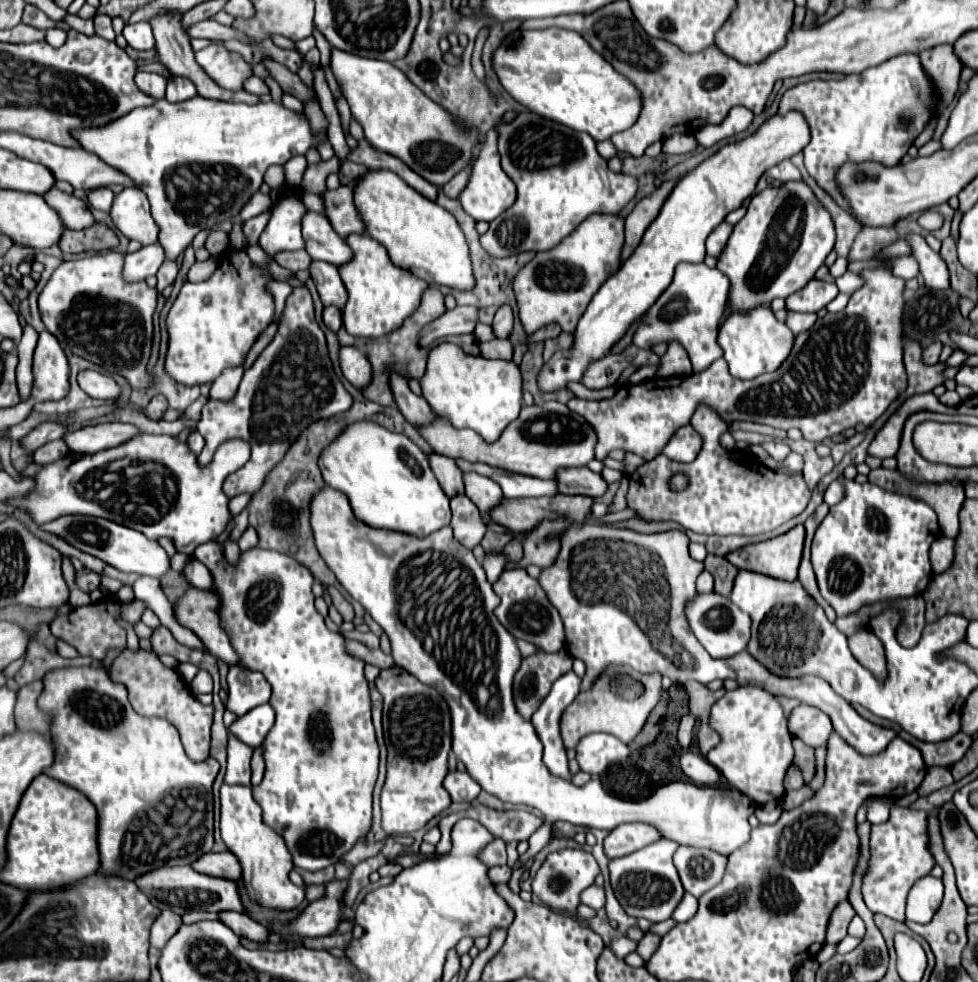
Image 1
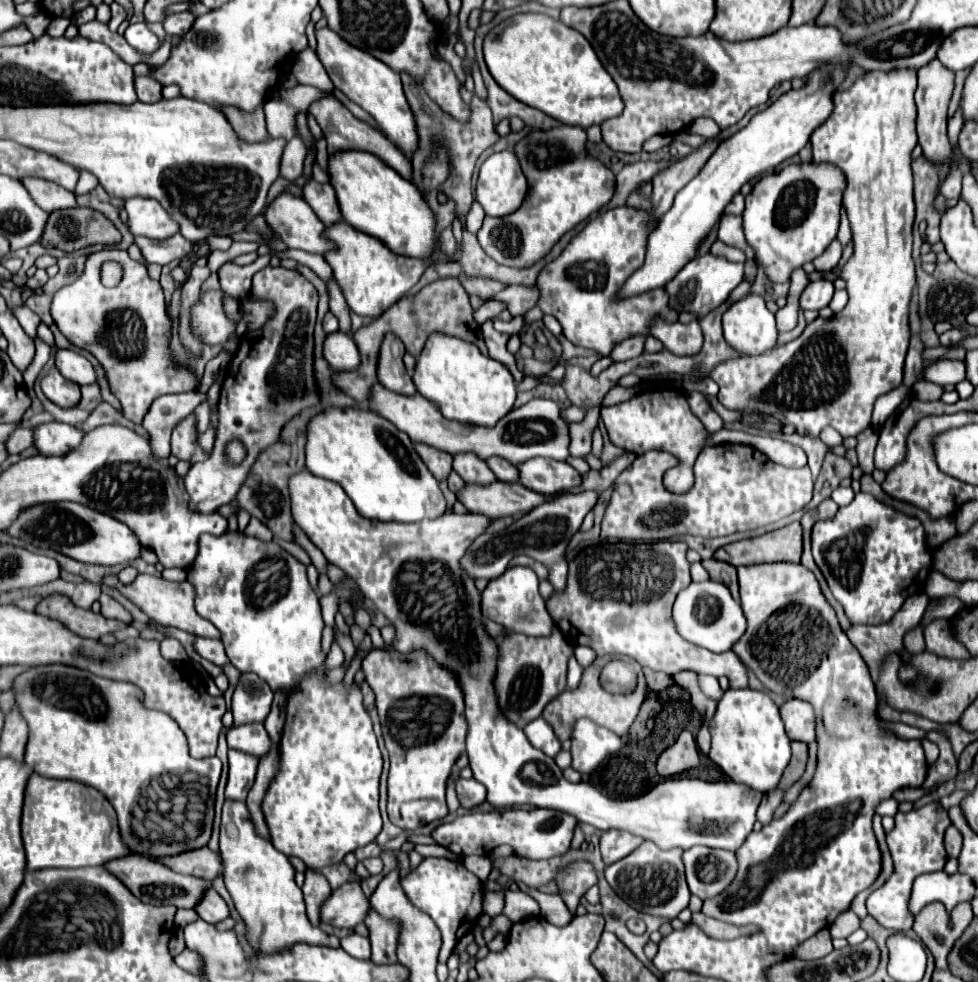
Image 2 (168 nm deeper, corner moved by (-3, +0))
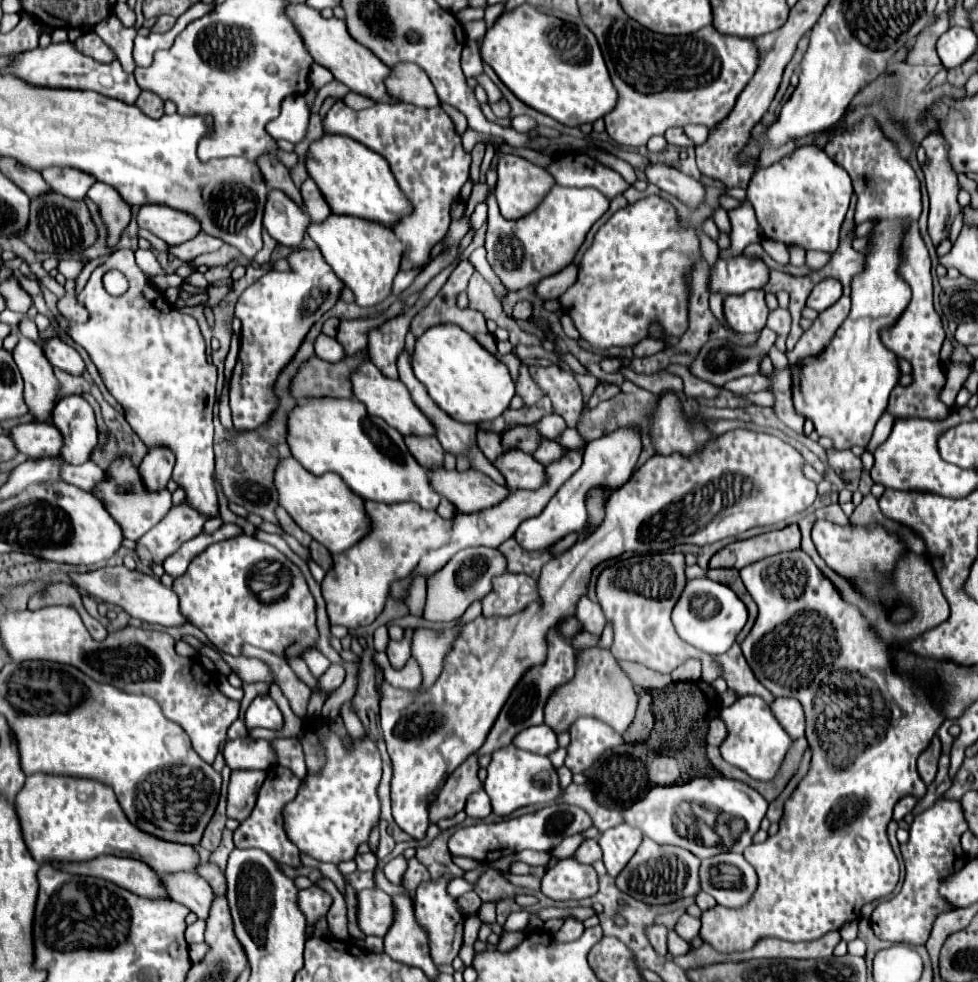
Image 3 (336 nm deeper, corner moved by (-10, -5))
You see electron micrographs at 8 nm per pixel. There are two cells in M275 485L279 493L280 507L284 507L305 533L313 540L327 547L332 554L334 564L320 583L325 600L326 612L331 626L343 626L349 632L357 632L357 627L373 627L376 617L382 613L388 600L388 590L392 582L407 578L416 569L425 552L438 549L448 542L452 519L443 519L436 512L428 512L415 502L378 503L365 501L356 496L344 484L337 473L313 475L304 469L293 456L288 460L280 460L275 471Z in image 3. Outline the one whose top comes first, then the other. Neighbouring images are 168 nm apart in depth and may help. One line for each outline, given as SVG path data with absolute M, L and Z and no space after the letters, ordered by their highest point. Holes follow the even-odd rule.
M290 456L288 460L280 460L274 480L280 507L284 507L297 526L313 540L327 547L331 554L338 555L354 548L354 545L366 540L373 532L374 524L370 514L367 514L365 500L352 493L337 473L313 475Z
M365 501L367 514L372 517L374 530L366 540L362 540L354 548L341 554L332 554L334 564L326 573L320 583L322 595L325 600L326 612L331 626L343 626L349 632L357 632L357 627L373 627L376 617L382 613L385 602L388 600L388 590L392 582L407 578L412 570L416 569L425 552L438 549L444 542L448 542L449 531L452 528L452 519L443 519L436 512L428 512L420 508L415 502L404 501L402 503L378 503L377 501Z

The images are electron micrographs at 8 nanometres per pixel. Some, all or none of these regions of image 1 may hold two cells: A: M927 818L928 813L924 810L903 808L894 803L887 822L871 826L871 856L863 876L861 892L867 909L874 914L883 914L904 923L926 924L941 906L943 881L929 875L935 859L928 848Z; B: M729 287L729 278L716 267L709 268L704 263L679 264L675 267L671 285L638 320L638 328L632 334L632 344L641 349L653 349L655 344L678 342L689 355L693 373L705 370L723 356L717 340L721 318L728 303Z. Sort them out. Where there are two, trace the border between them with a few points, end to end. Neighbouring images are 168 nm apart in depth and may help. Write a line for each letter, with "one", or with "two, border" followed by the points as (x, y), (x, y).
A: two, border (928, 875), (922, 876), (907, 894), (905, 900), (906, 920)
B: one

